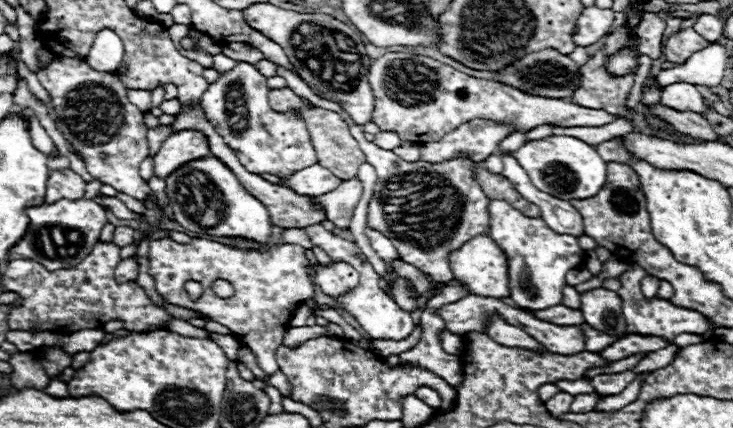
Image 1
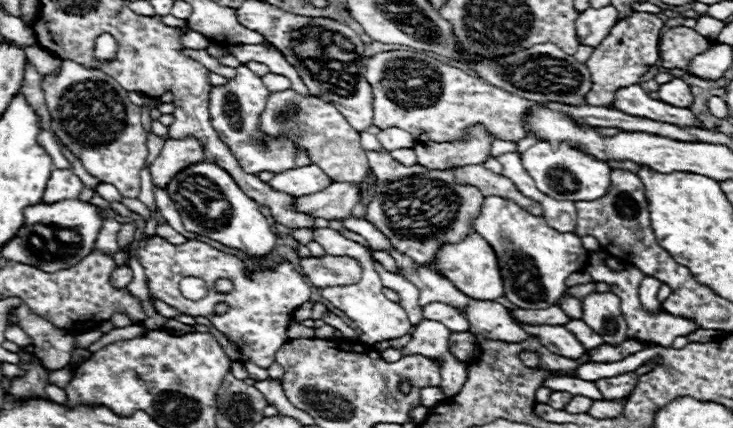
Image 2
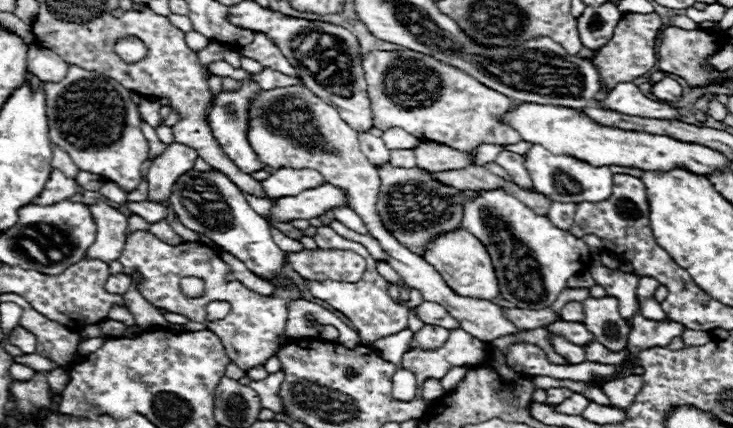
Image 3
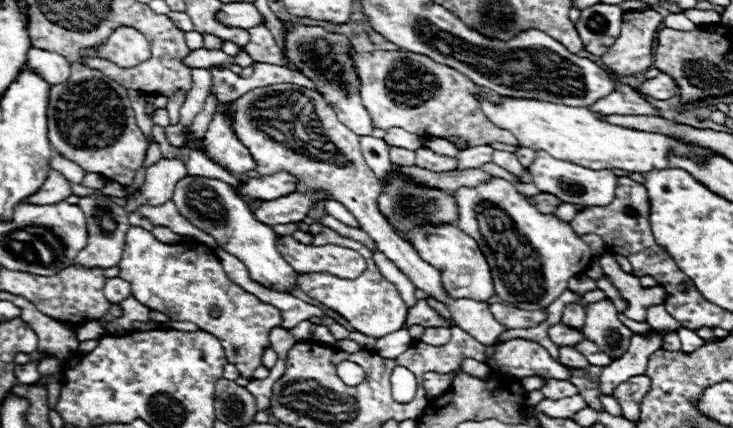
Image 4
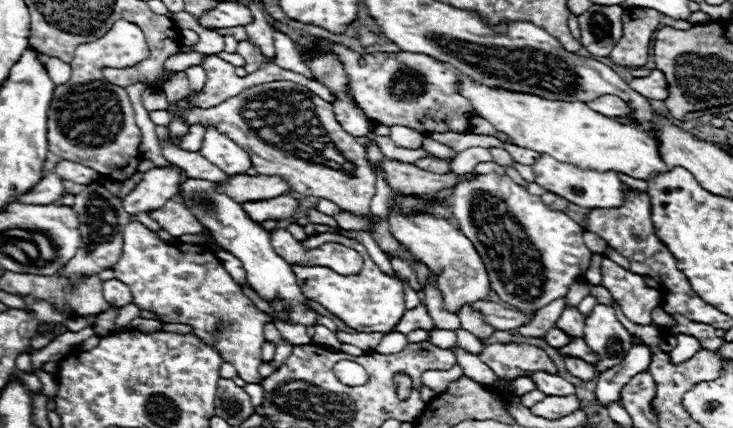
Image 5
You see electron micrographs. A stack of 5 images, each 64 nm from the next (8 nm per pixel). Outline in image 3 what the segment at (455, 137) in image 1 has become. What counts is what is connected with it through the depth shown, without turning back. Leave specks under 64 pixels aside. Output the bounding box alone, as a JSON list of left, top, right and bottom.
[414,142,470,172]

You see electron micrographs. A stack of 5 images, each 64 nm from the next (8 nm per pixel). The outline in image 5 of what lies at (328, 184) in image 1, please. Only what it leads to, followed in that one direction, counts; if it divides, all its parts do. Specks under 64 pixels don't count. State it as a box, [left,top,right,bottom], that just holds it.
[218,174,290,204]

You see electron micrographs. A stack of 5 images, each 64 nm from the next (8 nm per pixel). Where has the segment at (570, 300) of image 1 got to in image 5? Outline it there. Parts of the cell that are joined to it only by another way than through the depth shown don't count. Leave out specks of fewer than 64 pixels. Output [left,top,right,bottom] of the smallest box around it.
[556,308,584,340]

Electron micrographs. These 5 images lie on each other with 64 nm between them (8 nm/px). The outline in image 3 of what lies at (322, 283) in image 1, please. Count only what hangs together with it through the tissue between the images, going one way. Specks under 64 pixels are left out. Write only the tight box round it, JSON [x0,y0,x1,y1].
[286,250,366,282]

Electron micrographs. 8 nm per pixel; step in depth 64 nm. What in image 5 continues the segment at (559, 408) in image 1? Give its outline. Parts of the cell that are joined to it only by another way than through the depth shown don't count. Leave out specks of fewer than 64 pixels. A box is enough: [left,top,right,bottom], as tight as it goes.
[528,372,576,396]

